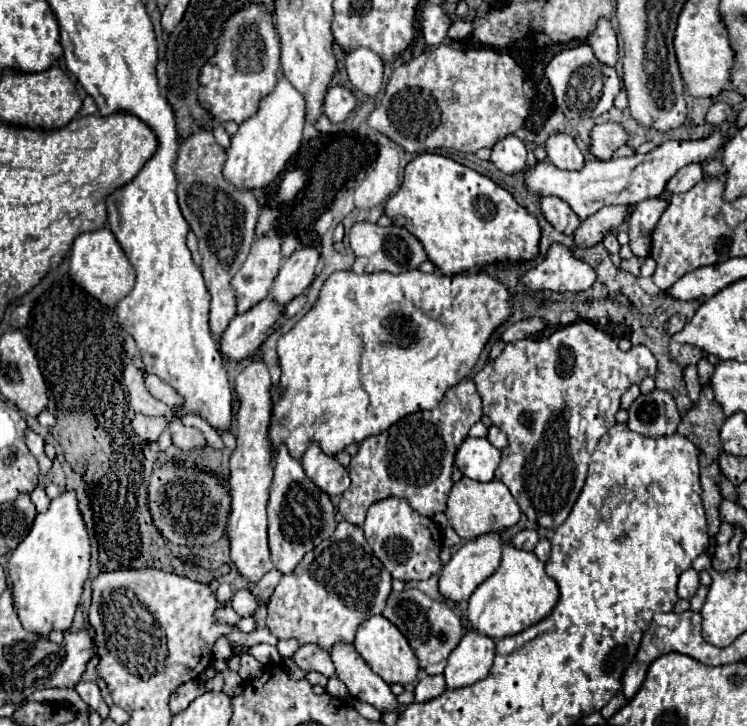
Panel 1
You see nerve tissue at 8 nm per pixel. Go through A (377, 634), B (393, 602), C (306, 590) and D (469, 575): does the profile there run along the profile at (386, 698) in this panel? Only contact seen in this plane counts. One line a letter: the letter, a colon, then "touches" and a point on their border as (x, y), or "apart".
A: touches (369, 665)
B: apart
C: touches (338, 644)
D: apart

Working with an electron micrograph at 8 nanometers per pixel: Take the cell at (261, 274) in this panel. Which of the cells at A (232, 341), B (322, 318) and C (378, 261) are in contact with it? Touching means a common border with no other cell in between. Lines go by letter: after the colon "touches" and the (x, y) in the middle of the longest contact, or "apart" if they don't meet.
A: touches (253, 306)
B: apart
C: apart

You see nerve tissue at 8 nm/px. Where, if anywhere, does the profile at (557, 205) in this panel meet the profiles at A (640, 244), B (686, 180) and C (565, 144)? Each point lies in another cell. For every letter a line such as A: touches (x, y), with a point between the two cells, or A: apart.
A: apart
B: apart
C: apart

